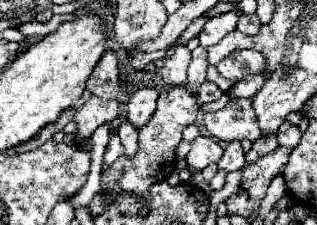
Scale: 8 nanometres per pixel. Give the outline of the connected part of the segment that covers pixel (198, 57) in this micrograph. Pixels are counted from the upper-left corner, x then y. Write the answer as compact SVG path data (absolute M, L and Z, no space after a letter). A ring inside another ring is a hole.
M197 46L193 52L193 58L191 58L191 64L189 64L189 82L187 82L187 88L191 92L197 92L199 86L205 82L205 72L207 72L207 48L203 46Z

